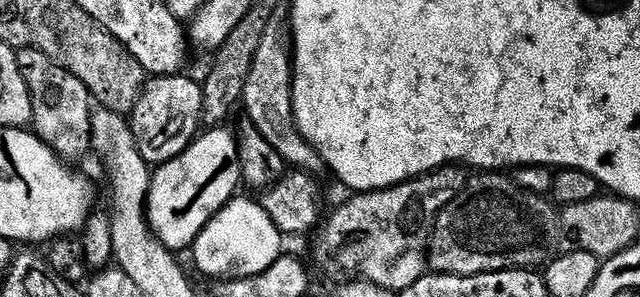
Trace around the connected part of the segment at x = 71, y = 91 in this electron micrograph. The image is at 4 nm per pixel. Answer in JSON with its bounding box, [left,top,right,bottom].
[16,48,93,163]

